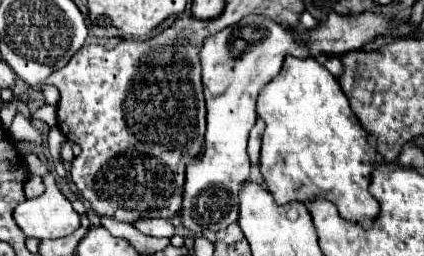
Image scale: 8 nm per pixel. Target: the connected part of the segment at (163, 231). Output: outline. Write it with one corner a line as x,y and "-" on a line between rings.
141,220
133,224
139,232
143,232
145,236
153,236
153,238
171,238
175,234
175,228
171,226
169,220

